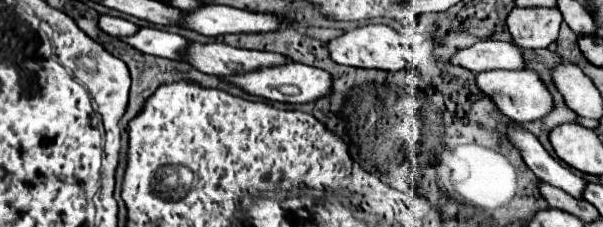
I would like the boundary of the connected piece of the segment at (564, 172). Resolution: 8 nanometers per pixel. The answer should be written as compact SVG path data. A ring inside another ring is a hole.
M509 124L507 140L519 150L523 156L523 162L529 166L529 170L543 182L565 190L567 194L573 194L575 198L581 198L585 190L585 180L577 174L573 174L567 166L557 162L543 146L541 142L527 132L521 124Z

